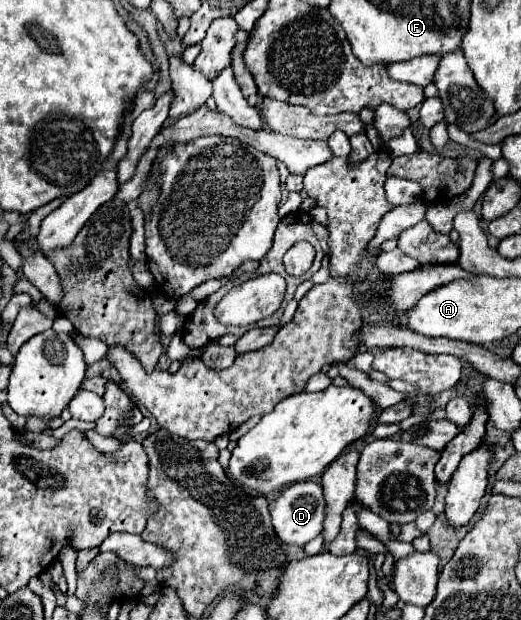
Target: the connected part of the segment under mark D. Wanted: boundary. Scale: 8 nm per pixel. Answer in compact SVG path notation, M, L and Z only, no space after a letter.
M310 479L284 487L278 499L270 505L270 515L272 515L272 527L284 543L304 547L308 541L312 541L316 535L322 533L322 521L324 521L322 487Z

